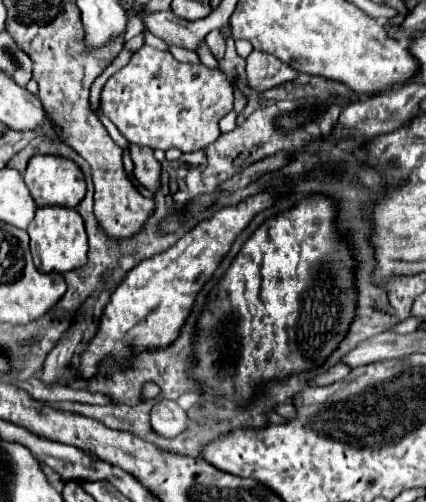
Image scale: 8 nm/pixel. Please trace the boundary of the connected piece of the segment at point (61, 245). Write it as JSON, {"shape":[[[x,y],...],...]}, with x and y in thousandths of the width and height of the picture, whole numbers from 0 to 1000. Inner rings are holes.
{"shape":[[[89,412],[63,464],[70,472],[68,488],[80,528],[96,544],[157,544],[204,524],[204,464],[195,452],[195,436],[178,418],[155,412]]]}

